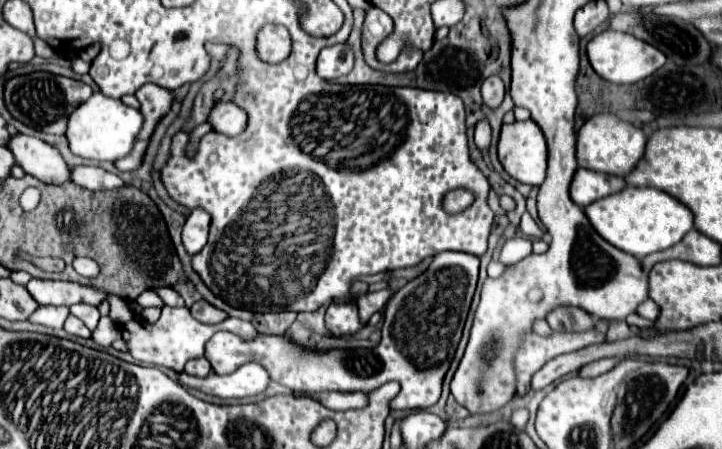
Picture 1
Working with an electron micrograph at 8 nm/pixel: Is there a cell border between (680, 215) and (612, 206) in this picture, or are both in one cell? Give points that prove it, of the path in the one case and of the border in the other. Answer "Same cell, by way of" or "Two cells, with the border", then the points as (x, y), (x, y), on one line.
Same cell, by way of (651, 207), (637, 215), (614, 202)

